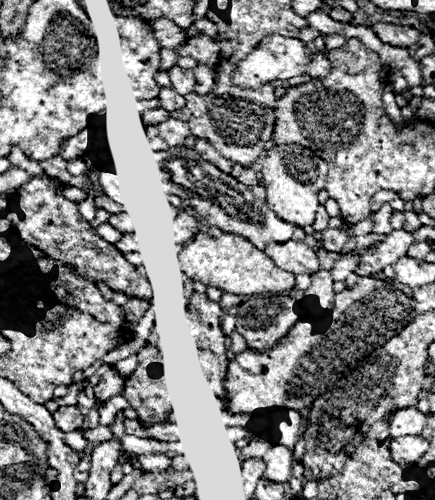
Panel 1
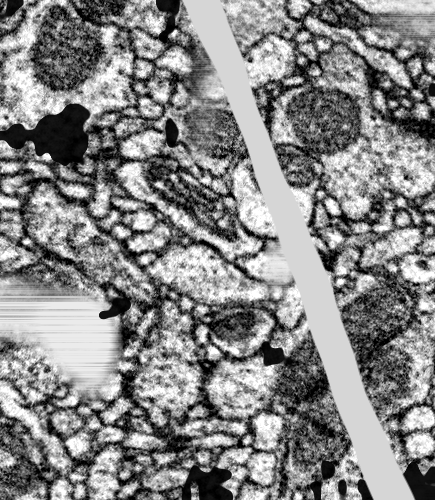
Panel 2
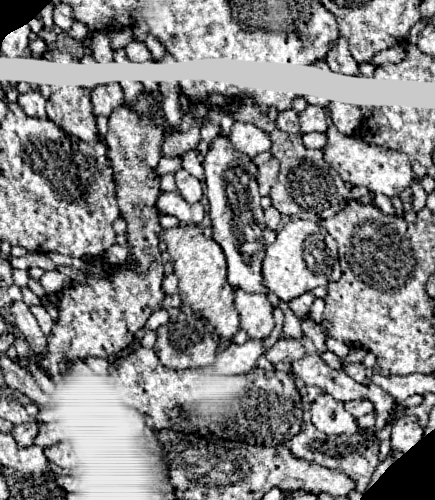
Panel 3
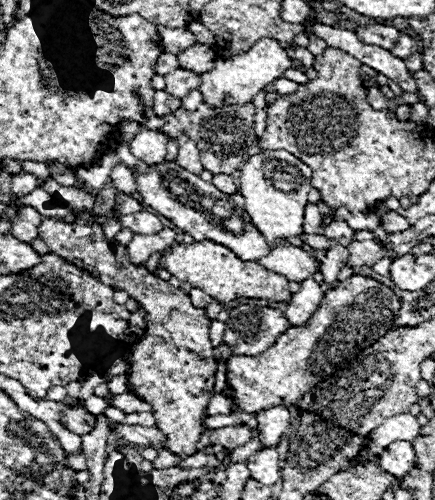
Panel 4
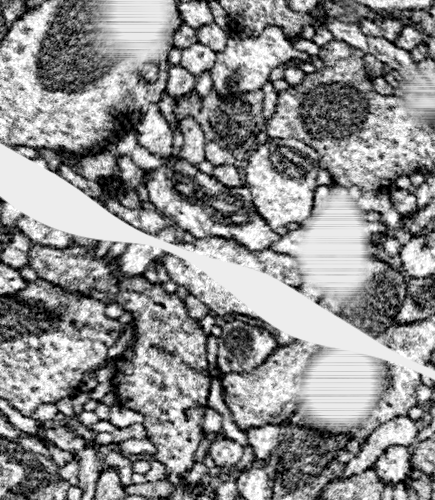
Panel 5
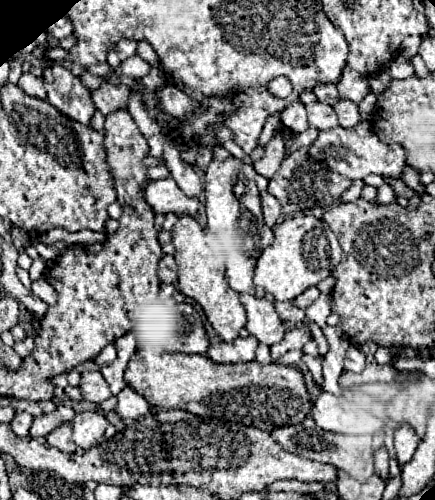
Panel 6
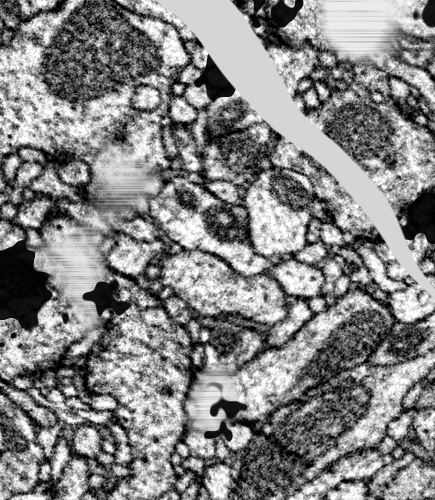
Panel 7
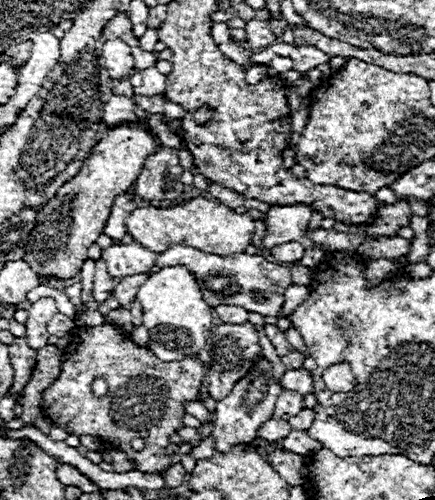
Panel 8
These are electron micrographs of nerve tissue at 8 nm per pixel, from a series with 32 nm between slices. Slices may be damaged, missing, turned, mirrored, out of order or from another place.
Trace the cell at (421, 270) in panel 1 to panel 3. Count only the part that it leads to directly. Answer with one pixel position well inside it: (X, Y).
(330, 417)

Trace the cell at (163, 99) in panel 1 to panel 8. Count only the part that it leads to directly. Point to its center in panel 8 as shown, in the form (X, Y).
(300, 380)

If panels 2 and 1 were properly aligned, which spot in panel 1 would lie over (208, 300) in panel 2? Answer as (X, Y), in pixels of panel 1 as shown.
(236, 290)

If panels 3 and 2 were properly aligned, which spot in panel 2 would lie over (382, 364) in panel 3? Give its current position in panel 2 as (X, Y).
(411, 194)

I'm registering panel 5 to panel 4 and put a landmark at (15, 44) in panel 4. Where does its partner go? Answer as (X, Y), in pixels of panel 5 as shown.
(17, 41)

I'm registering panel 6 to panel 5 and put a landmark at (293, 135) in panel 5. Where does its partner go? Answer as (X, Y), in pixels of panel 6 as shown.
(339, 233)

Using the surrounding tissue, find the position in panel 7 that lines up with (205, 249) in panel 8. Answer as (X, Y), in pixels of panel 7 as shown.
(221, 263)

